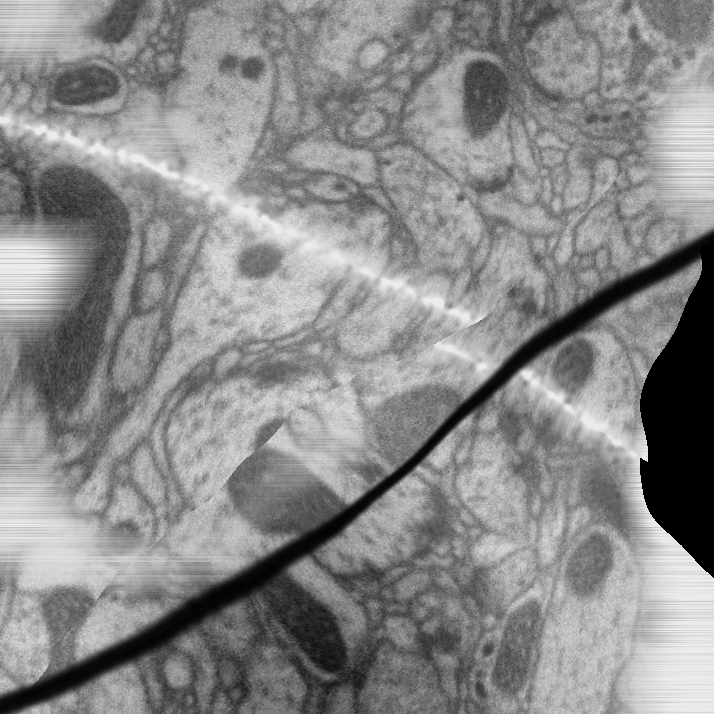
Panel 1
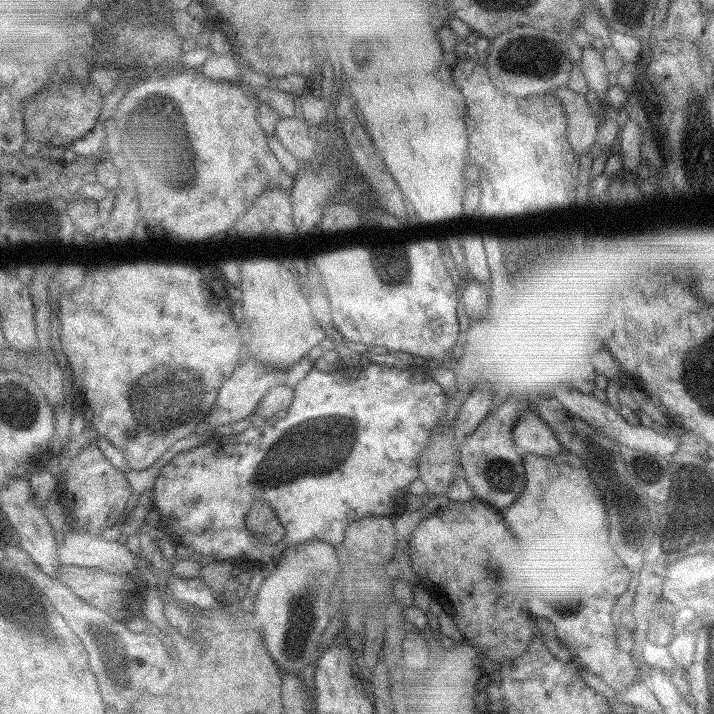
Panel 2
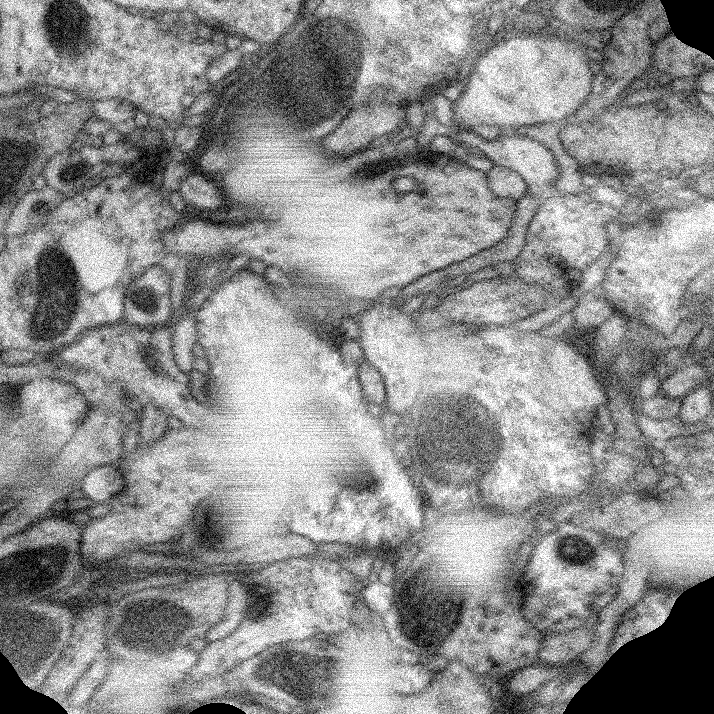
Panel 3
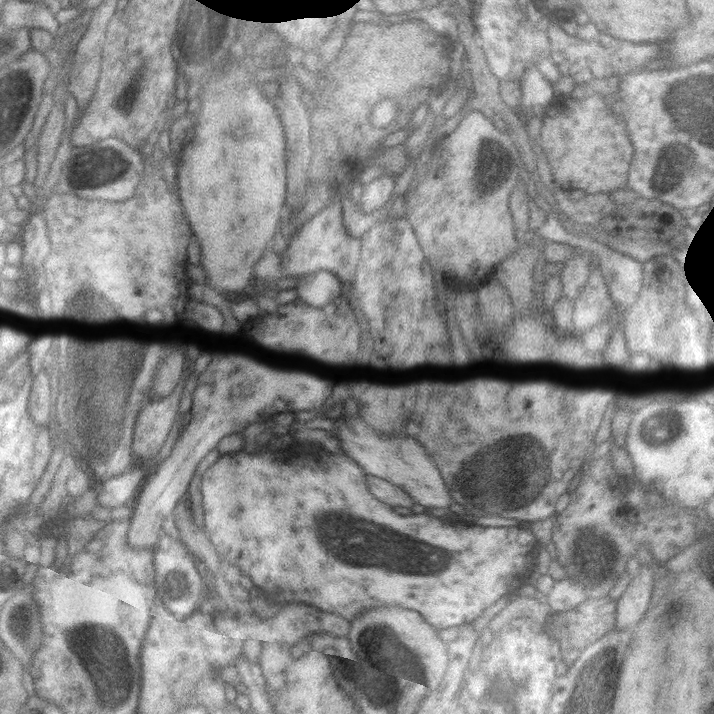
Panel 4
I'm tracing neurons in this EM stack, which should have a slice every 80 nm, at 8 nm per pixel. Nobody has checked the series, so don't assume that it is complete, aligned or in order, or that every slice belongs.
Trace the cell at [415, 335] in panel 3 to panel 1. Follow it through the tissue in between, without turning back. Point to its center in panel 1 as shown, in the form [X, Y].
[334, 398]

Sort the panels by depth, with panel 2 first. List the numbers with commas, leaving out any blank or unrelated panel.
2, 1, 4, 3

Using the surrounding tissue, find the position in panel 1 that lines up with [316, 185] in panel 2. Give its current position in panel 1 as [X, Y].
[352, 162]

